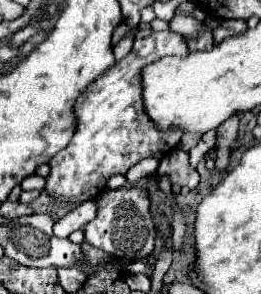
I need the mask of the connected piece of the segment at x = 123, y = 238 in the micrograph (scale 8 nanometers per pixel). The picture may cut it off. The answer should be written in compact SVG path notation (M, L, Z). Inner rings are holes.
M135 186L119 190L103 190L97 196L97 204L99 204L97 218L85 226L85 240L89 240L91 246L109 252L115 258L133 258L133 260L143 260L153 252L157 232L150 210L151 201L145 189Z

